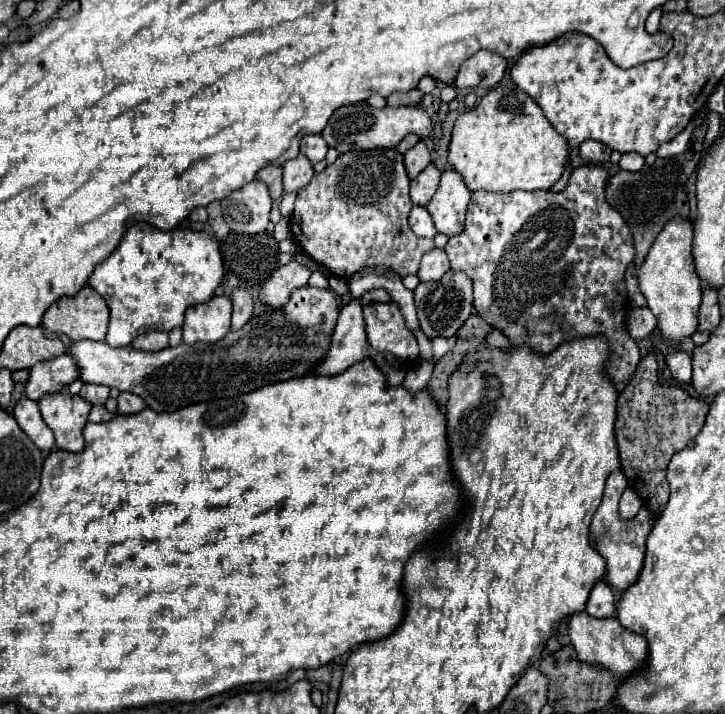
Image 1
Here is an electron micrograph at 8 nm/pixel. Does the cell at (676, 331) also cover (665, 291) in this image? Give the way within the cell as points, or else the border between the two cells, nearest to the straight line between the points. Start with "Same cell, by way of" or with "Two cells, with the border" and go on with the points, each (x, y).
Same cell, by way of (666, 311)

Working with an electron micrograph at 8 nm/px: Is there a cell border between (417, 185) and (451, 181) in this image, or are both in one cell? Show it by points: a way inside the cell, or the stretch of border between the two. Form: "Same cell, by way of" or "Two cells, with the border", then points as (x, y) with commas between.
Two cells, with the border (426, 206), (430, 202), (430, 199), (436, 194), (436, 191), (438, 190), (438, 185), (441, 179), (441, 172)

